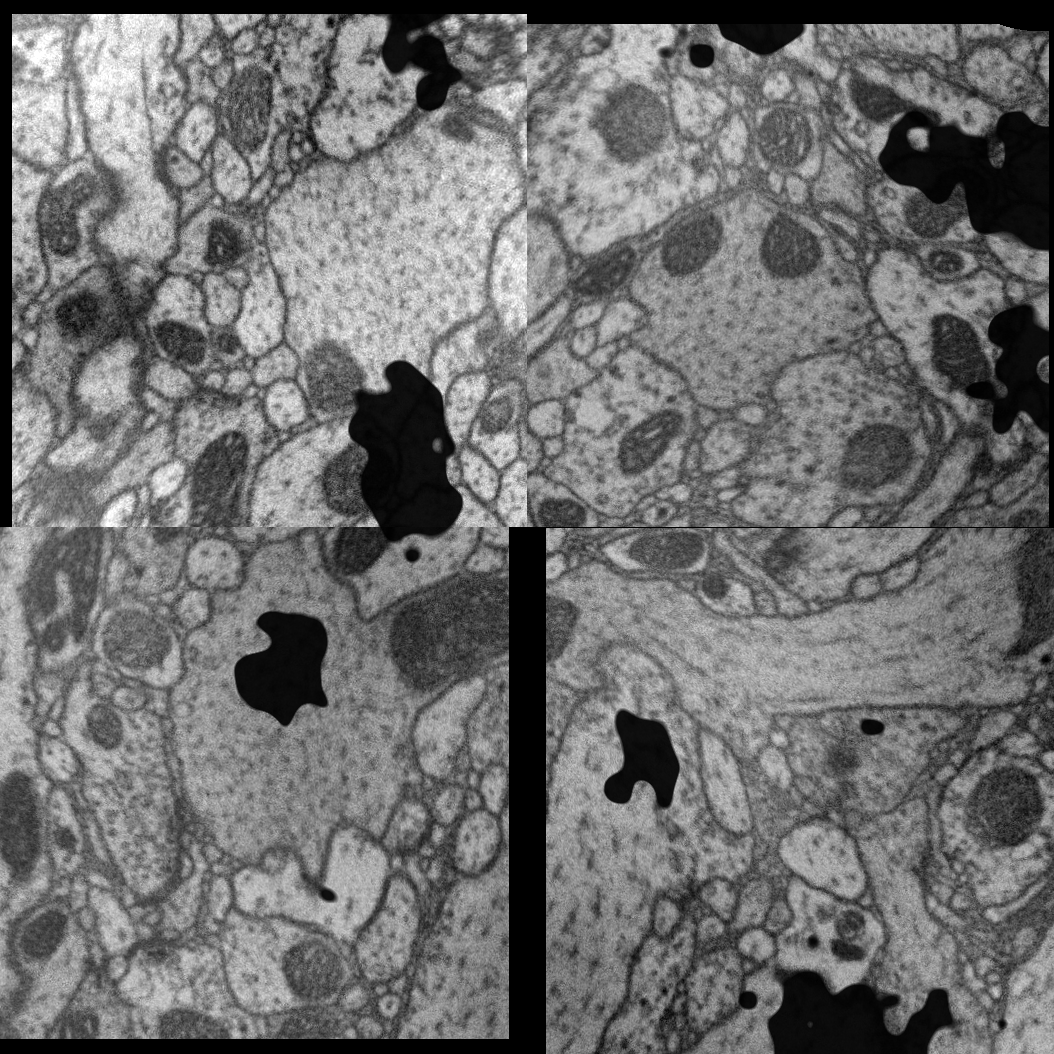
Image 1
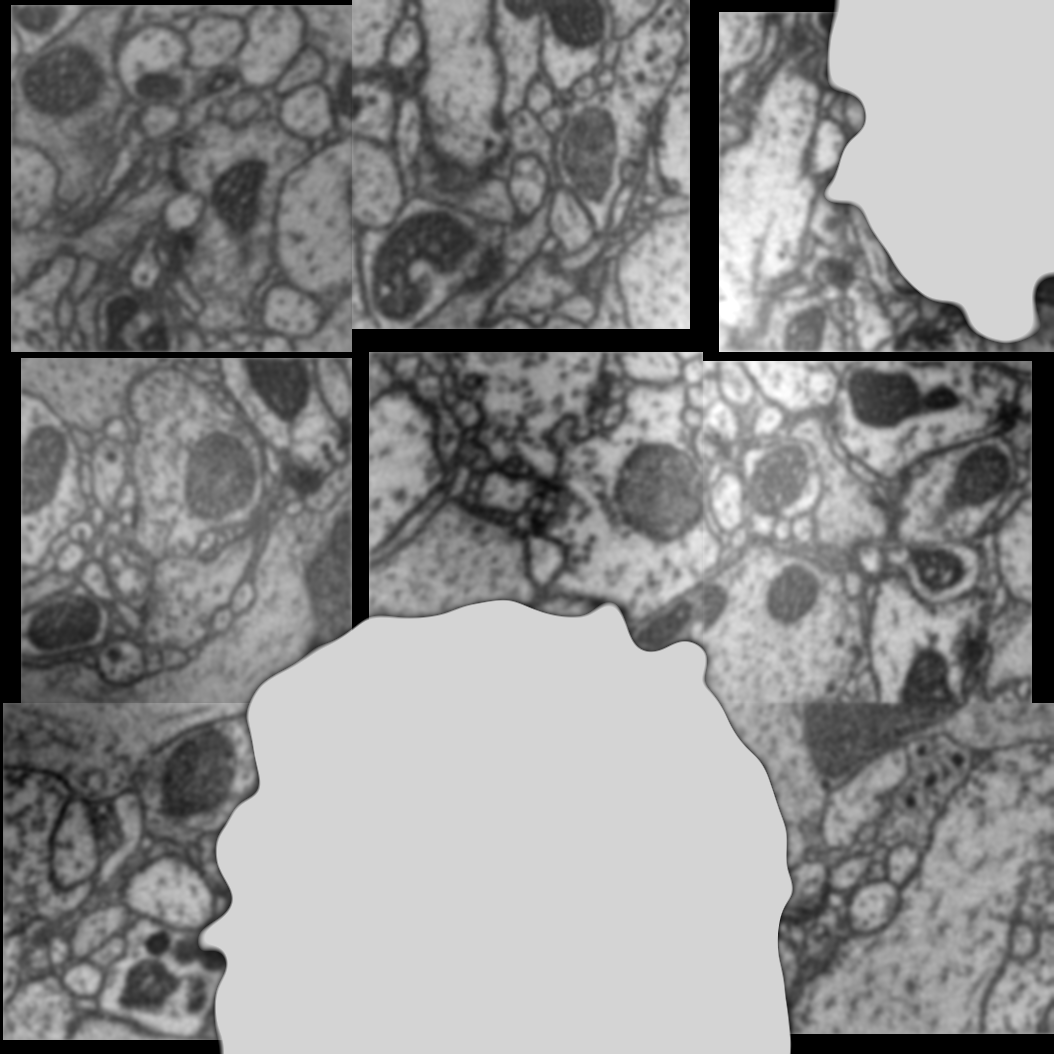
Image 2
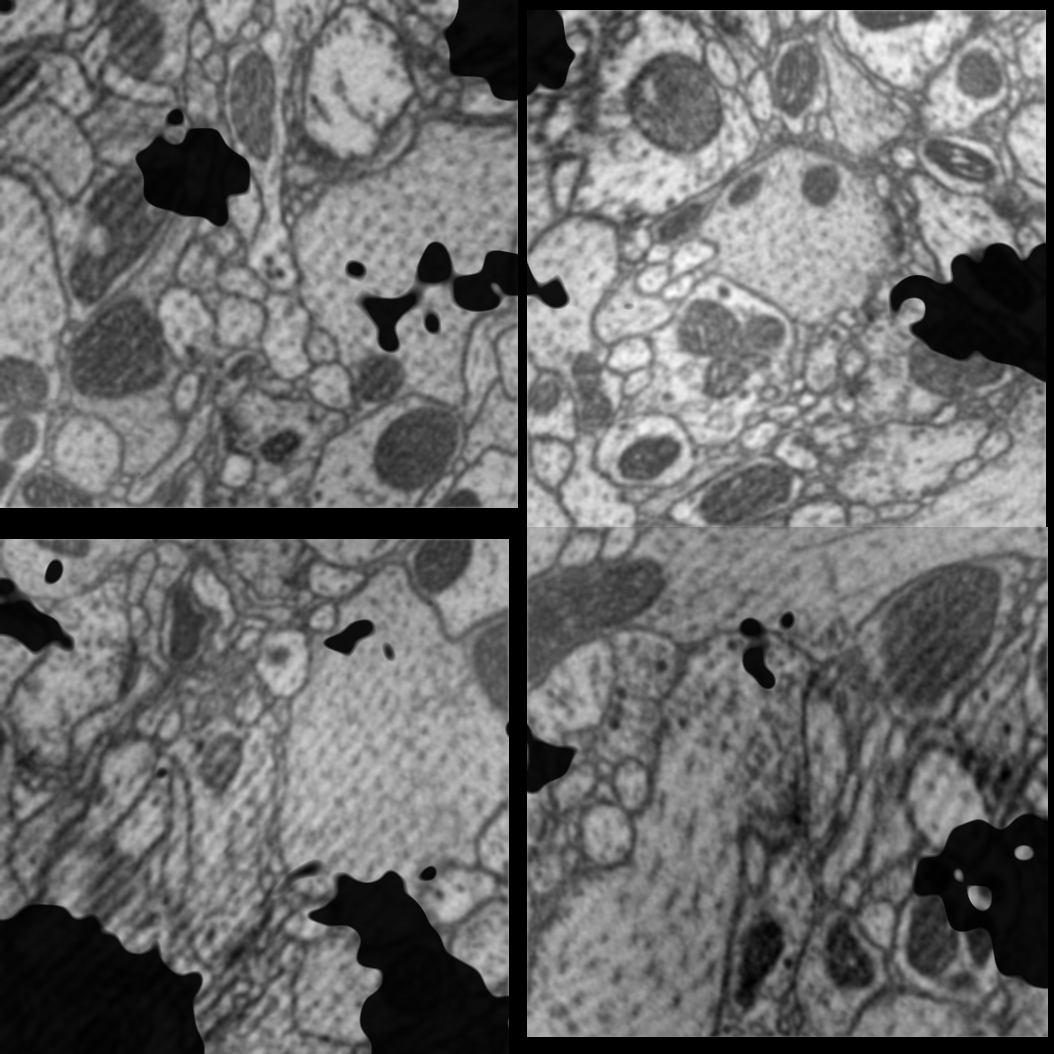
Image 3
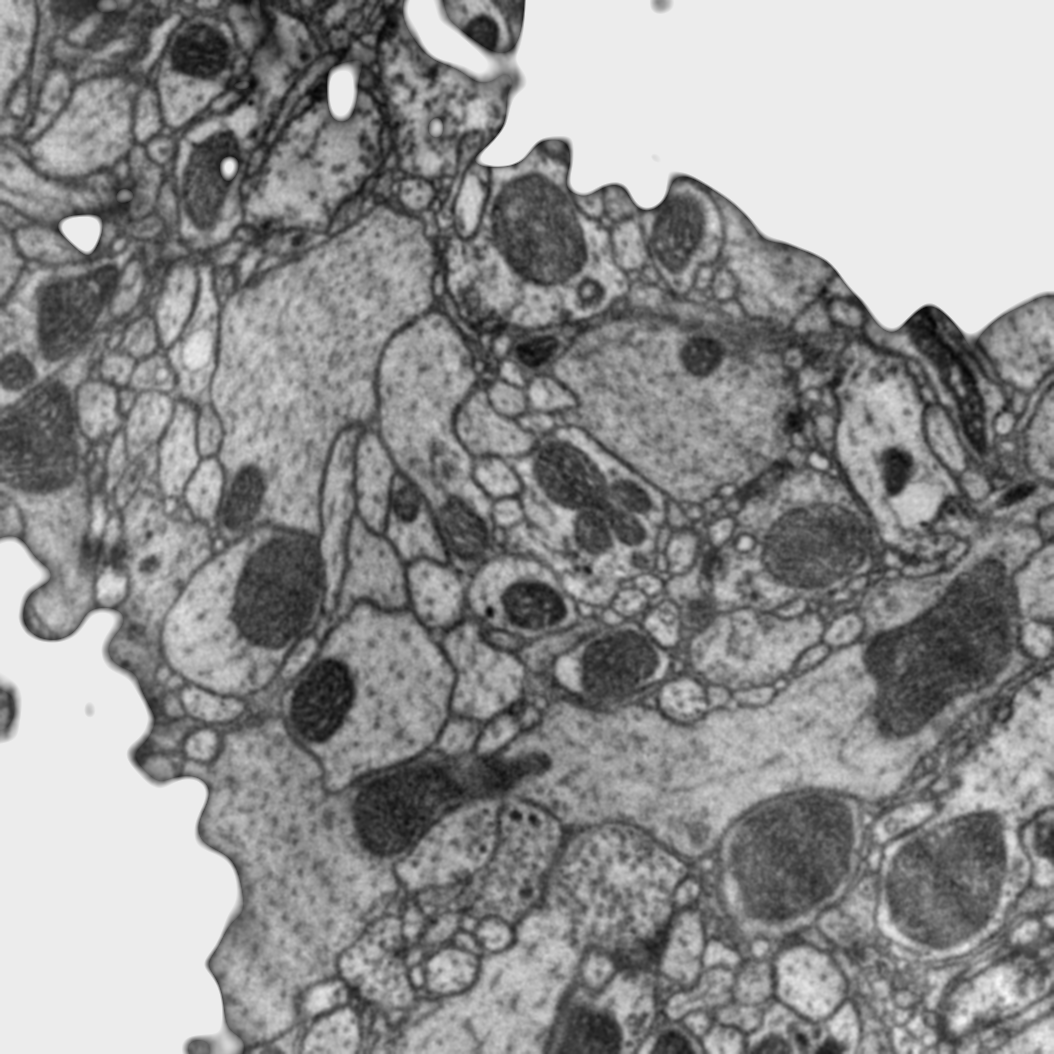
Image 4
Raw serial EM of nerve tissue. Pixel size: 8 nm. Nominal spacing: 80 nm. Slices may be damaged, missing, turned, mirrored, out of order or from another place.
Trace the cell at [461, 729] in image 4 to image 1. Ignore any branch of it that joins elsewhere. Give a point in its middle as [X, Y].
[486, 560]

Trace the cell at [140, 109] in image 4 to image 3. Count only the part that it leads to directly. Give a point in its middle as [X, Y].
[203, 40]

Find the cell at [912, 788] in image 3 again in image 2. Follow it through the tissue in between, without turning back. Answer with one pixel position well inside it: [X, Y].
[168, 889]

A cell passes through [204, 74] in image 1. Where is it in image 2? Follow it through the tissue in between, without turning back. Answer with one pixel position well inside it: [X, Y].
[527, 135]

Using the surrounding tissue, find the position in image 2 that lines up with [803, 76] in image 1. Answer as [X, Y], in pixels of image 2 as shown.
[802, 404]

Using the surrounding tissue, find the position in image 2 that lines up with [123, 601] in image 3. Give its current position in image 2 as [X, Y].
[53, 307]

